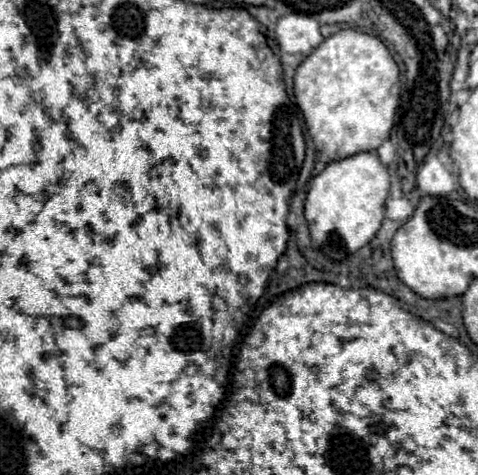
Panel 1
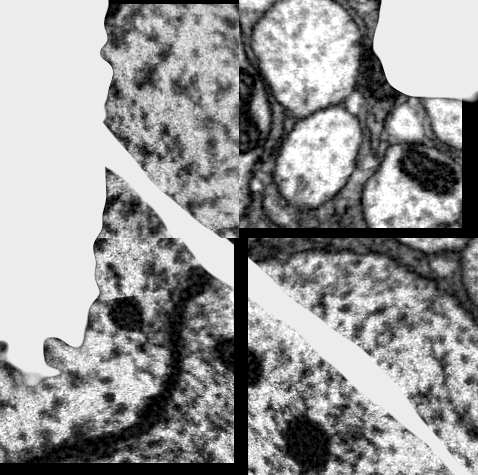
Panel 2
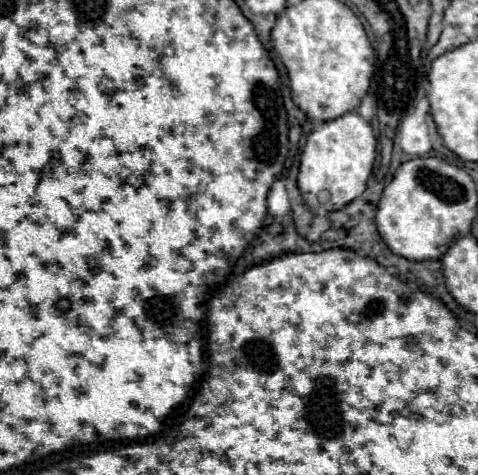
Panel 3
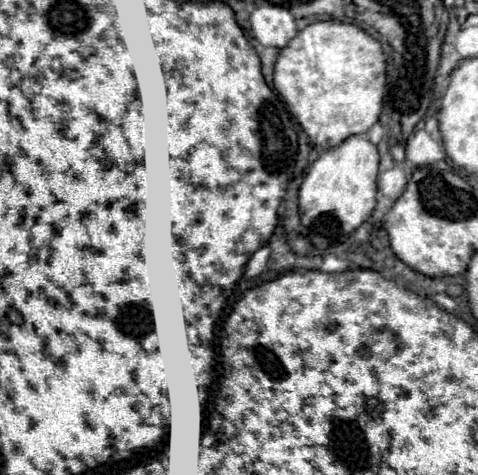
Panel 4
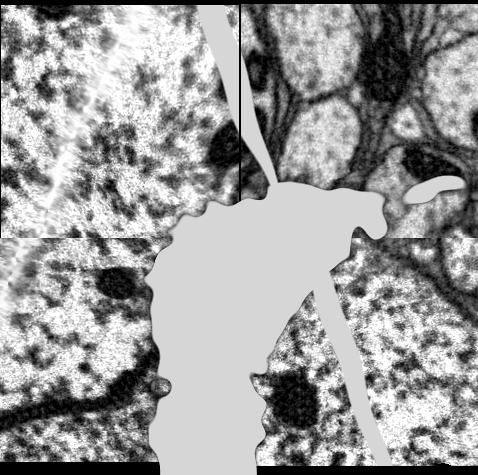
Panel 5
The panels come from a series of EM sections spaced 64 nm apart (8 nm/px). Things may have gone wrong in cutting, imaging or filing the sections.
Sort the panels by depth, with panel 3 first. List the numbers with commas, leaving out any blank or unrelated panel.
3, 5, 2, 1, 4

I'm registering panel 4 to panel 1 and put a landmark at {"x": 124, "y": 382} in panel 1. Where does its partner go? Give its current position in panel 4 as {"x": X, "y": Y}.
{"x": 84, "y": 372}

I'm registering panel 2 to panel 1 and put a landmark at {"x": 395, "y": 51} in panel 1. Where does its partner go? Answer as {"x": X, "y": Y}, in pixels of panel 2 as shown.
{"x": 354, "y": 16}

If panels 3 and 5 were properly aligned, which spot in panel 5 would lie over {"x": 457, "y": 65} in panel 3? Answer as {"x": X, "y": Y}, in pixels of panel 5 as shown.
{"x": 450, "y": 56}

